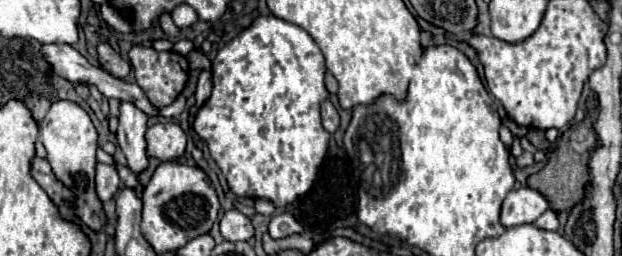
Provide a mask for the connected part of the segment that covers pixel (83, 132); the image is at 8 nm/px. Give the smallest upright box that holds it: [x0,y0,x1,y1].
[40,100,106,230]

